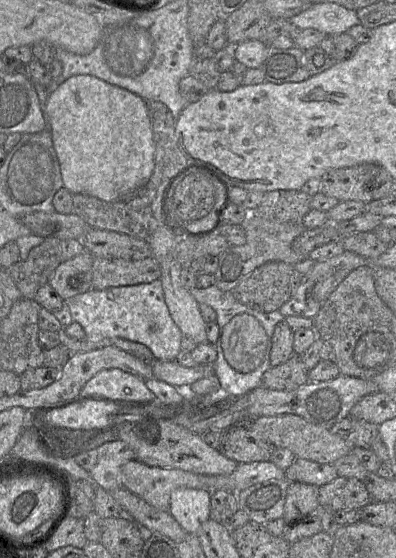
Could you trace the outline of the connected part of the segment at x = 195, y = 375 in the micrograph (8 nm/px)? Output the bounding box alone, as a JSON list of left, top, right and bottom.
[148,360,213,388]

